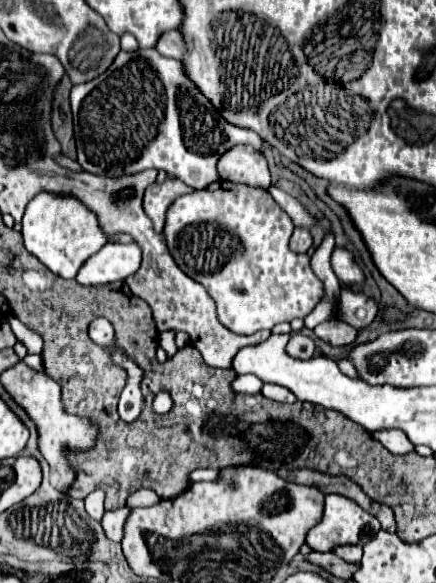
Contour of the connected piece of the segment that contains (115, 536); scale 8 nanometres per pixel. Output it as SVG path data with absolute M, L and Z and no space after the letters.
M121 507L121 509L115 509L115 511L105 511L105 515L101 519L101 525L103 525L105 535L111 541L121 541L121 537L123 537L123 523L125 523L127 515L129 515L127 507Z

